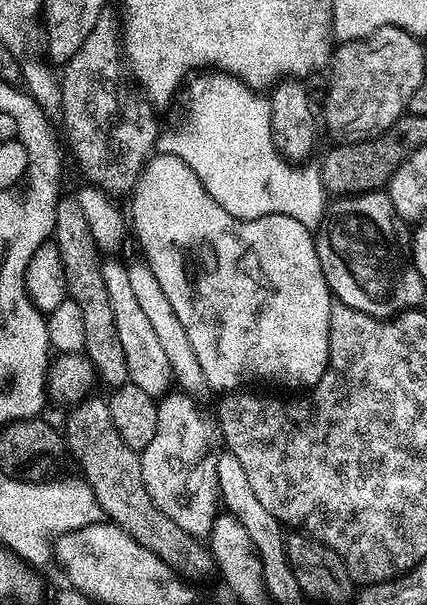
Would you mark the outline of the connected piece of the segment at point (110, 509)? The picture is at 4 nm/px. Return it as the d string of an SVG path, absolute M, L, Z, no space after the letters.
M85 396L69 410L72 411L69 412L64 426L62 425L66 450L70 458L72 454L73 460L80 465L79 473L84 482L90 484L100 505L101 515L112 525L122 528L122 532L126 532L131 538L138 540L138 544L142 544L144 548L150 548L150 552L154 552L164 562L171 563L183 575L200 574L203 570L208 569L211 571L214 563L207 545L193 534L182 532L182 528L178 528L178 524L174 524L174 520L170 520L170 516L166 516L166 512L162 512L158 508L158 504L154 504L154 500L150 500L150 492L146 492L146 480L142 480L140 455L128 447L126 440L122 440L122 436L118 436L118 428L114 428L114 420L110 420L110 408L107 401L103 397Z

